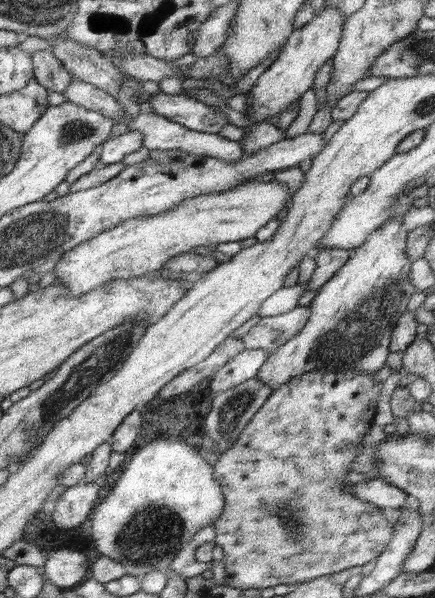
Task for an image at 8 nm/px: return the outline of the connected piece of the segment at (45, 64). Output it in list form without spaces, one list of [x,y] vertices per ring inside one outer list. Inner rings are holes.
[[[36,51],[31,57],[33,60],[33,77],[37,78],[40,85],[48,88],[50,92],[60,92],[66,95],[68,84],[72,84],[74,77],[53,51]]]

